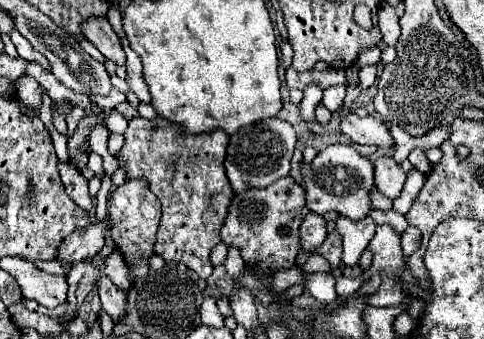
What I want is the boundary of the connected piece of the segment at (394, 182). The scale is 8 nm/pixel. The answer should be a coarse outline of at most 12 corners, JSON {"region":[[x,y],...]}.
{"region":[[391,156],[375,160],[375,186],[395,200],[405,172]]}

